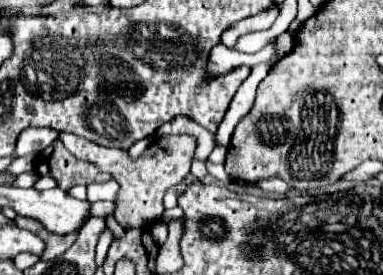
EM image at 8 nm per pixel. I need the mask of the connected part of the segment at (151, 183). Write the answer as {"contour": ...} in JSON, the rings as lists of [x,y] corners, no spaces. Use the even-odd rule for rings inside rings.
{"contour":[[[62,132],[60,140],[70,150],[70,154],[74,154],[78,160],[92,162],[102,172],[108,172],[120,184],[120,190],[116,196],[116,208],[114,208],[114,216],[120,226],[140,226],[144,222],[148,224],[148,222],[160,220],[164,212],[164,206],[162,206],[164,192],[170,186],[178,184],[190,172],[190,160],[194,158],[194,148],[196,148],[196,140],[190,140],[188,134],[162,136],[152,146],[146,148],[146,154],[142,154],[138,162],[130,162],[126,158],[128,152],[106,150],[104,146],[98,146],[90,140],[84,140],[68,132]]]}

